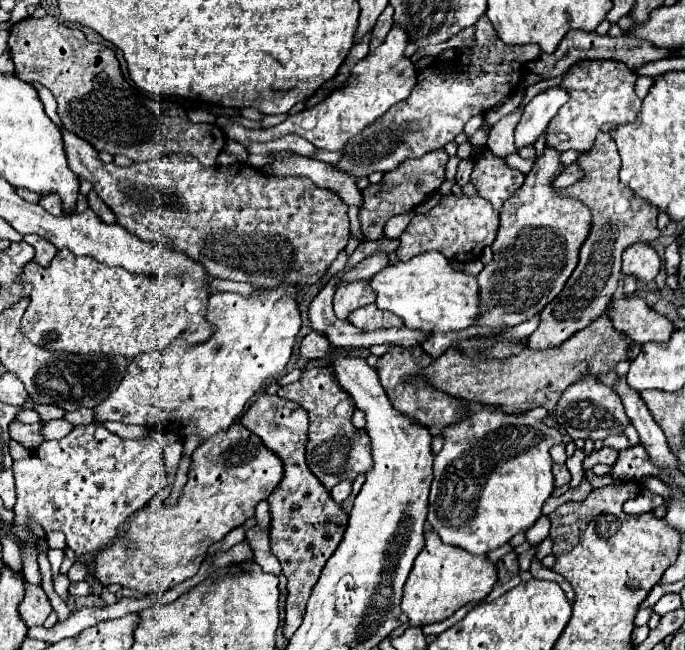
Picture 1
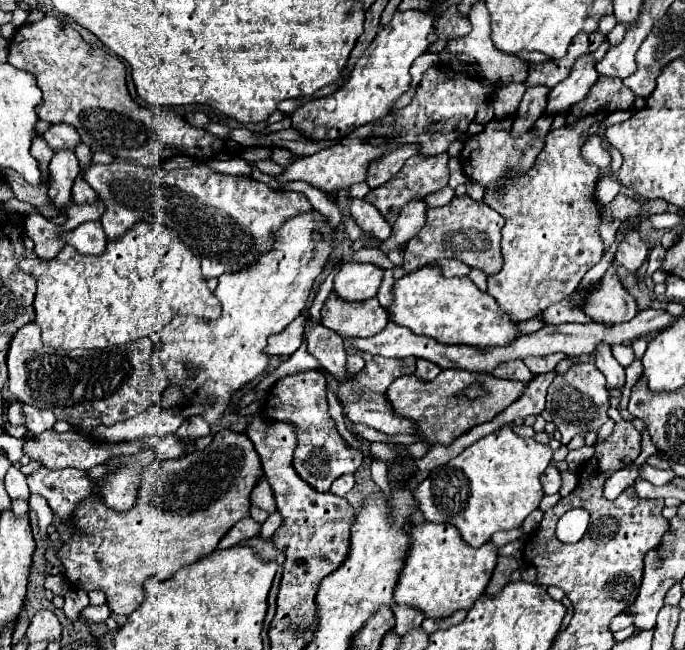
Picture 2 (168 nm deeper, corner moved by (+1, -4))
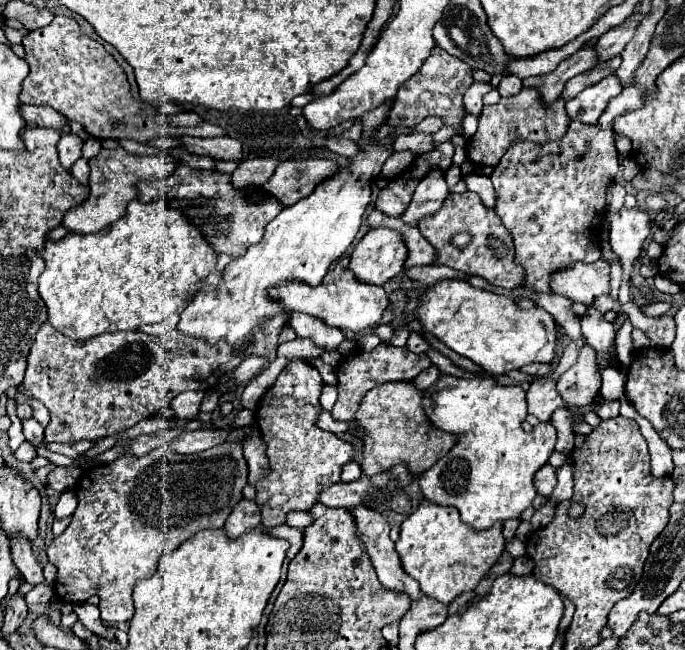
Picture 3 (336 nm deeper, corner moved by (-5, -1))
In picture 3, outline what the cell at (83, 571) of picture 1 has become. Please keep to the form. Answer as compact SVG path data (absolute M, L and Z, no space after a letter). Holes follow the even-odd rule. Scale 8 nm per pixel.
M10 541L10 551L12 551L14 565L18 567L18 571L24 575L24 579L28 583L32 583L32 585L44 583L42 567L38 565L38 561L32 555L30 541Z

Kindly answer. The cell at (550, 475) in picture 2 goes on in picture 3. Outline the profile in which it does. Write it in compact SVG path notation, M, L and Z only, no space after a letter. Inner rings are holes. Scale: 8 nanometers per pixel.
M544 465L542 469L538 469L538 473L534 475L534 485L536 485L536 493L542 497L550 497L550 493L556 487L556 469L552 465Z

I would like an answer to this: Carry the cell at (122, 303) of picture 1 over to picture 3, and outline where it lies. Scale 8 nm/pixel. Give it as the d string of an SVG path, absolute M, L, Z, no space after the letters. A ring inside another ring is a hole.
M132 199L126 205L126 213L98 233L68 233L60 241L46 241L38 251L46 263L40 275L38 293L48 307L48 321L60 333L72 339L90 339L102 333L134 331L144 323L158 323L170 313L178 313L190 291L198 281L206 281L210 269L216 267L218 255L210 249L210 243L194 229L192 223L176 209L170 209L166 199L142 203Z

